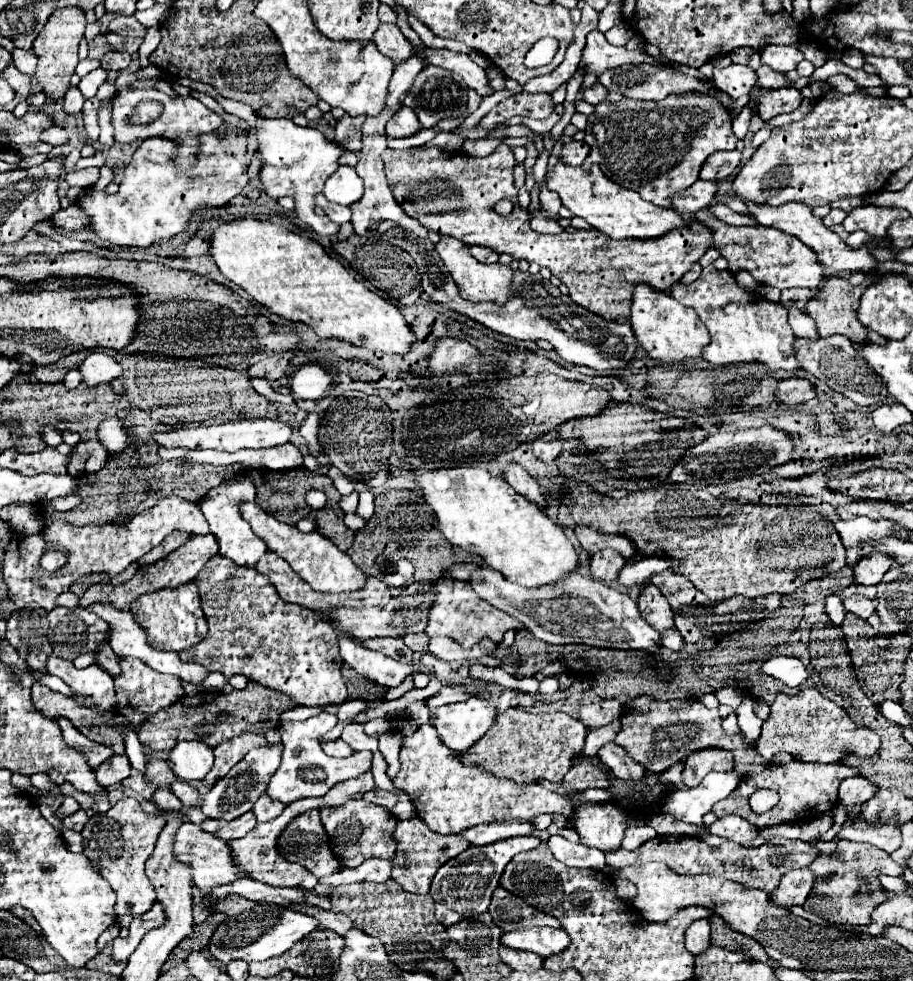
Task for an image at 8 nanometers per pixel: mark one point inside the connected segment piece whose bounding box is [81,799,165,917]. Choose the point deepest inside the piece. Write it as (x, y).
(121, 848)

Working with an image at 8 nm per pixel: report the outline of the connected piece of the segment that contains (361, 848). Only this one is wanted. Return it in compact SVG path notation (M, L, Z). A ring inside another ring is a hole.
M353 799L341 807L325 807L321 809L321 823L327 831L333 855L341 861L343 867L357 867L371 857L391 859L395 855L397 847L393 839L393 829L397 819L387 809L375 803L367 803L365 799Z

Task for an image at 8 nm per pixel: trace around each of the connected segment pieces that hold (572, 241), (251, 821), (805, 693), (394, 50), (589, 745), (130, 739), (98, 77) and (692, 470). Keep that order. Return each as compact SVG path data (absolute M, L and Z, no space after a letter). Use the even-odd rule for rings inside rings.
M499 145L487 157L469 157L439 149L411 149L411 157L405 159L405 179L391 179L389 185L401 209L429 231L447 237L455 235L455 239L465 245L489 247L499 255L507 253L517 261L525 259L547 267L551 275L567 285L573 303L605 321L627 321L635 285L645 283L655 291L671 289L711 245L711 231L699 227L695 219L691 219L683 231L671 231L671 235L663 235L663 239L649 241L615 241L595 229L539 235L529 227L531 215L521 211L519 205L515 205L509 217L497 215L493 209L503 197L517 203L513 167L515 157L509 145ZM461 203L465 207L461 207Z
M249 811L249 813L241 815L239 819L233 819L231 823L219 823L219 821L213 821L213 819L205 819L201 823L201 829L217 835L223 841L233 841L233 839L239 839L239 837L245 837L255 825L257 825L257 819Z
M803 689L795 697L785 693L777 695L771 705L771 717L763 725L763 735L757 743L757 753L771 761L771 757L779 751L787 751L797 761L805 763L837 763L847 753L855 753L861 757L871 757L879 751L879 737L865 727L857 727L857 723L847 715L843 707L837 703L823 699L817 689Z
M381 25L377 31L375 31L375 37L373 37L377 49L389 57L395 65L407 61L411 55L415 55L413 51L413 45L405 39L405 35L399 31L397 25Z
M615 719L615 723L611 723L611 727L601 727L601 729L595 729L595 731L589 731L587 733L587 741L585 741L585 749L583 749L583 755L585 757L595 757L597 751L611 743L615 739L615 735L619 733L619 719Z
M123 731L123 735L127 735L127 757L129 757L133 769L143 773L145 771L145 763L147 763L143 745L139 743L139 739L135 739L135 731Z
M101 67L95 69L95 71L91 71L91 73L85 75L85 77L81 79L81 83L79 83L81 95L83 95L85 99L87 99L87 97L95 97L97 89L105 83L105 79L107 79L107 71L103 71Z
M765 425L761 429L747 429L747 431L731 431L731 433L717 433L709 435L703 443L687 449L679 463L669 473L669 483L689 483L689 485L713 485L713 483L727 483L749 475L759 475L767 469L773 469L781 463L787 463L791 459L795 441L771 427Z

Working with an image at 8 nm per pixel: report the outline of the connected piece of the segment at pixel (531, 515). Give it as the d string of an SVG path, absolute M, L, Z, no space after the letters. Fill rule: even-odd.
M455 467L423 471L417 475L417 481L447 541L483 557L505 579L523 587L543 587L579 569L579 555L563 529L537 505L523 499L503 477L495 477L479 467Z

